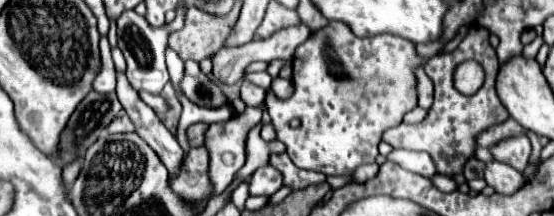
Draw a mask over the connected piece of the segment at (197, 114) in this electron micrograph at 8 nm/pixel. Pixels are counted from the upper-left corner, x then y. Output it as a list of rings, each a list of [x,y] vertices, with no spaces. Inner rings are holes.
[[[187,97],[185,101],[181,101],[183,105],[183,113],[181,113],[181,121],[179,121],[179,129],[177,129],[177,141],[179,145],[185,149],[185,153],[189,153],[189,143],[187,143],[187,127],[193,123],[205,122],[208,124],[228,121],[233,117],[231,113],[231,105],[225,105],[223,109],[203,109],[195,103],[191,103]]]

